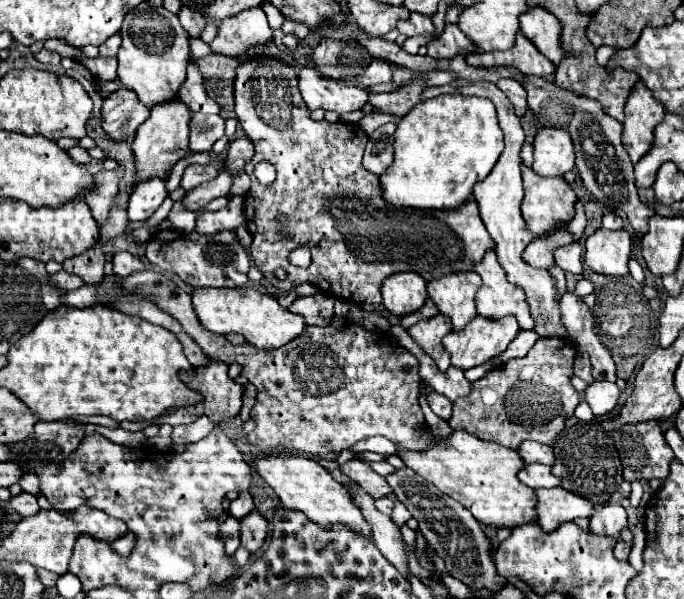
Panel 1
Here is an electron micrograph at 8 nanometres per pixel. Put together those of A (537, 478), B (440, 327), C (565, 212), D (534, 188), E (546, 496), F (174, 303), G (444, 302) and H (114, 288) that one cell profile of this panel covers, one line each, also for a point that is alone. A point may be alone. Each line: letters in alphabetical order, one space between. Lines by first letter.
A
B
C D
E
F H
G

